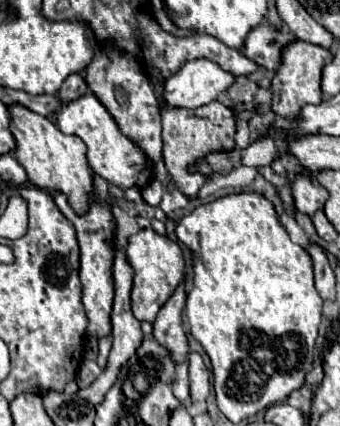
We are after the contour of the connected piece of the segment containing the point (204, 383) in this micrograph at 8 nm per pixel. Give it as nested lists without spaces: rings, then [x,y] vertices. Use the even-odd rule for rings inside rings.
[[[197,353],[189,355],[189,381],[191,381],[191,401],[205,401],[209,395],[209,371],[203,363],[203,359]]]

